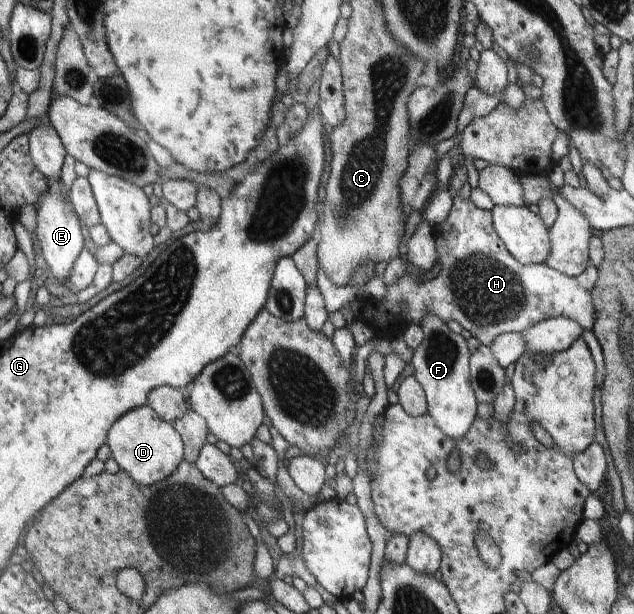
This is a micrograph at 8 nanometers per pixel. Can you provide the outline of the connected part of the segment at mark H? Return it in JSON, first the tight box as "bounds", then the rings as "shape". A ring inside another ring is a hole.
{"bounds":[361,196,598,347],"shape":[[[460,196],[454,197],[453,203],[446,221],[433,227],[440,263],[438,275],[422,281],[422,269],[401,257],[408,269],[397,283],[387,286],[386,297],[382,301],[372,298],[372,305],[370,299],[363,302],[361,321],[371,326],[375,338],[401,337],[404,327],[420,324],[428,313],[440,317],[446,324],[451,319],[456,321],[486,347],[490,347],[502,333],[522,333],[548,317],[567,317],[583,330],[592,329],[595,322],[592,289],[598,279],[598,270],[593,263],[576,277],[564,275],[546,264],[522,265],[508,253],[498,237],[491,211],[484,211],[472,200]]]}

